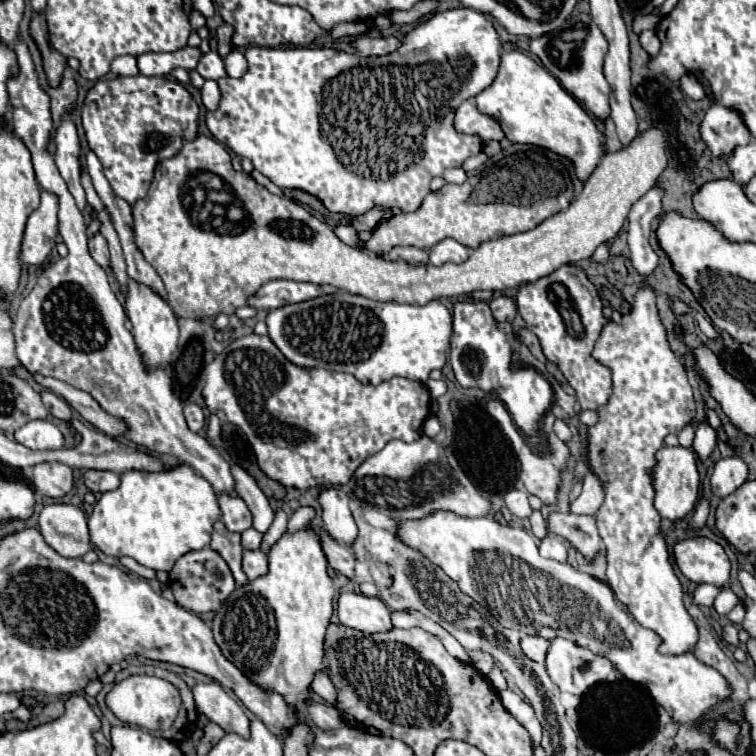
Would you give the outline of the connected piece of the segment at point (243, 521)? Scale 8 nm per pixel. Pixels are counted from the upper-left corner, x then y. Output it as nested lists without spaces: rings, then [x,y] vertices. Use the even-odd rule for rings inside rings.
[[[220,493],[218,495],[218,503],[222,513],[222,521],[230,531],[246,531],[252,525],[252,513],[248,509],[248,505],[244,503],[244,499],[240,497],[232,497],[228,493]]]

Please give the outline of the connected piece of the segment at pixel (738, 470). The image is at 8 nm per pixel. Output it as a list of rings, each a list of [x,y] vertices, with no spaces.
[[[726,457],[720,459],[714,465],[714,473],[712,473],[712,493],[716,493],[718,497],[728,497],[732,491],[736,491],[738,487],[742,487],[748,479],[748,465],[740,459],[740,457]]]

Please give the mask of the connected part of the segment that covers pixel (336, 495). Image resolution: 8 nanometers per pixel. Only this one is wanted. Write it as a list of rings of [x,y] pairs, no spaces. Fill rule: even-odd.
[[[326,487],[318,495],[318,503],[322,507],[322,521],[328,535],[332,535],[336,541],[344,541],[346,545],[350,545],[352,539],[356,539],[358,527],[352,519],[346,491],[338,487]]]

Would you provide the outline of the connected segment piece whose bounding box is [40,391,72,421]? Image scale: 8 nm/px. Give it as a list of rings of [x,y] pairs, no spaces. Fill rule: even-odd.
[[[42,391],[40,397],[42,397],[42,403],[46,405],[46,409],[48,409],[56,419],[60,419],[60,421],[68,421],[68,419],[70,419],[72,409],[70,409],[68,403],[66,403],[64,399],[60,399],[56,393],[52,393],[52,391]]]

